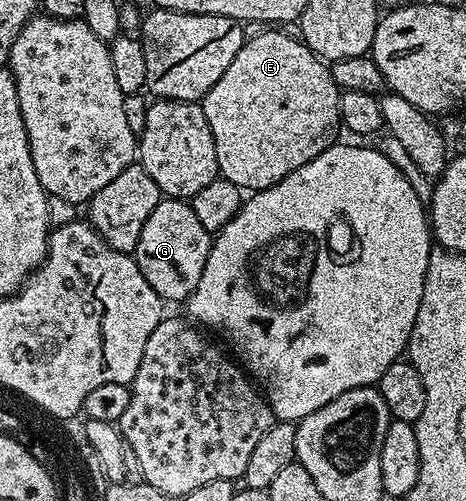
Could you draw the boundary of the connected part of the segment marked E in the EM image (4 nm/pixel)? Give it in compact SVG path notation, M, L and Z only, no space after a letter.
M274 27L267 29L270 29L267 33L258 33L251 41L250 38L243 40L240 51L236 51L236 59L232 59L232 63L228 63L228 71L224 71L224 75L220 75L220 79L216 79L214 86L209 89L200 102L216 143L216 163L219 174L243 191L267 189L280 183L280 179L284 179L284 175L292 175L292 171L296 171L296 167L304 167L304 163L316 159L316 155L329 149L331 145L335 144L337 137L334 136L337 135L338 129L340 133L340 107L338 106L340 90L332 79L330 65L315 55L297 36L289 37L286 33L277 33L274 30L277 28Z

